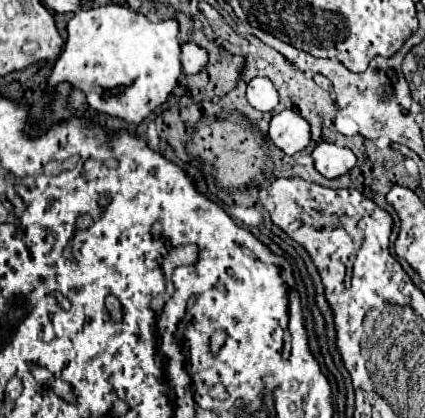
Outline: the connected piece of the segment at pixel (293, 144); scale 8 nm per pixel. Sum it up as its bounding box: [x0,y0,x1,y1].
[270,110,310,156]

